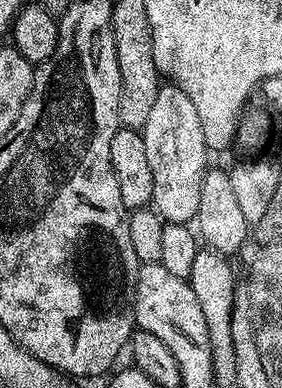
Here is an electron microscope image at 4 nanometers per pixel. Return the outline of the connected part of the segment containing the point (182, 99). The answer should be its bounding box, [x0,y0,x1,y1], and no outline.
[141,83,209,225]

